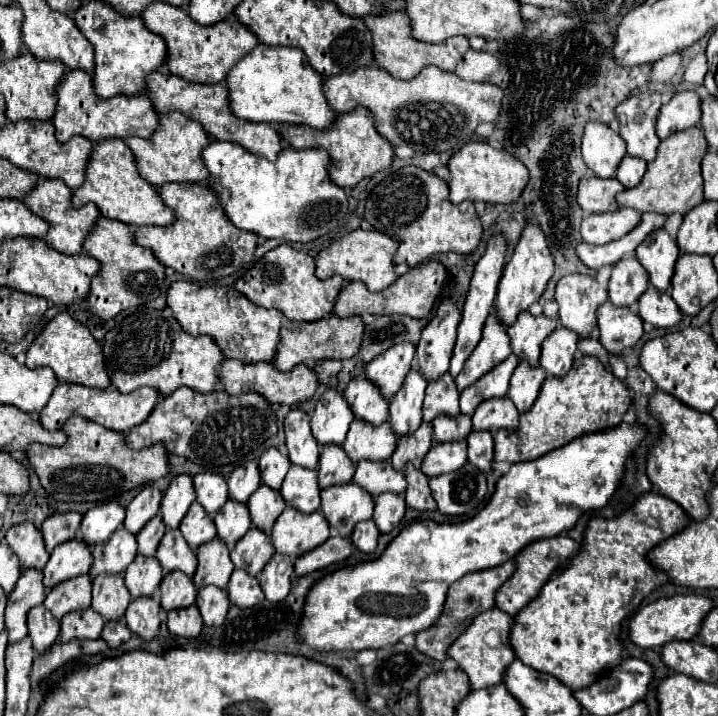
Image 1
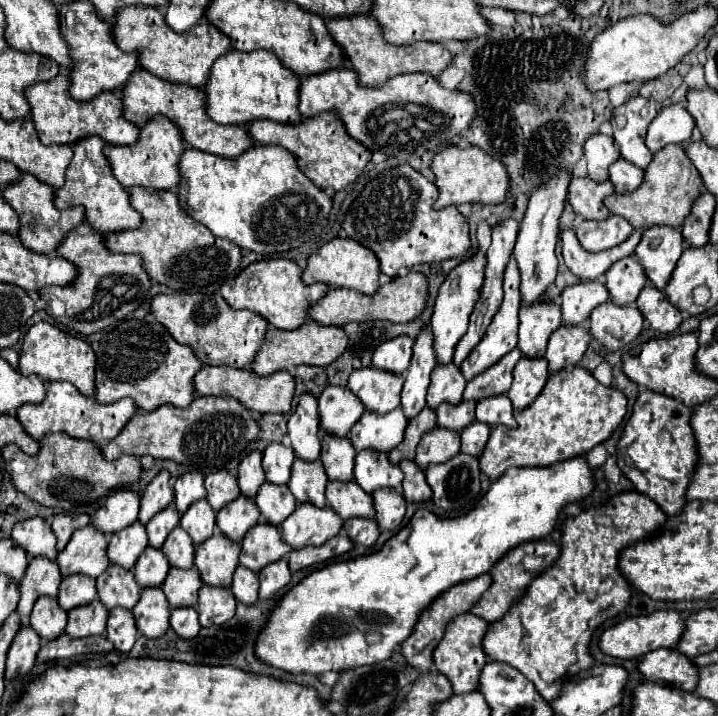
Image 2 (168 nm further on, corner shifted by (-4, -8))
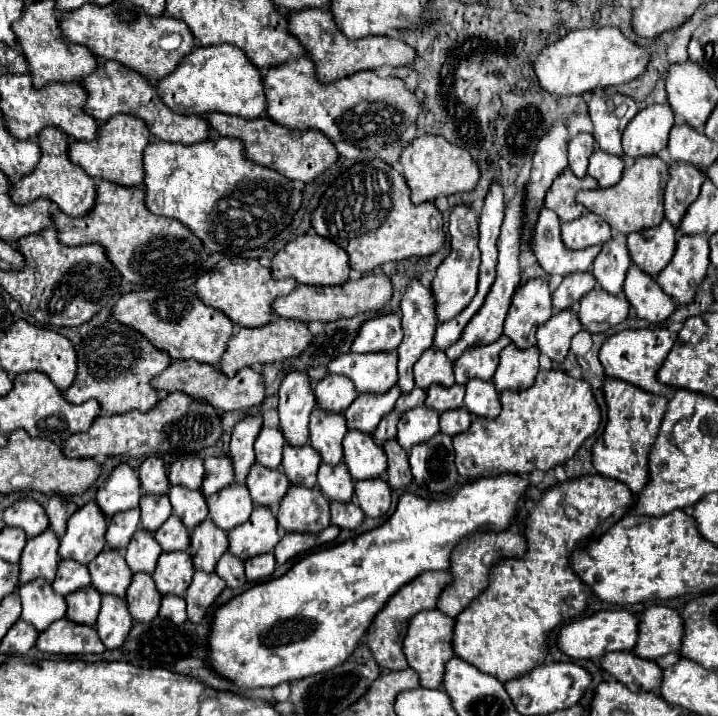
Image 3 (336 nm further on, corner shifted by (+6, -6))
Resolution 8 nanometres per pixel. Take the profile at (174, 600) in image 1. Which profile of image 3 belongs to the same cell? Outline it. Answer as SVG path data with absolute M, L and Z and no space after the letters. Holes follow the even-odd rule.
M164 552L158 560L152 578L160 594L182 596L192 582L192 574L194 574L194 566L188 552L170 552L170 554Z

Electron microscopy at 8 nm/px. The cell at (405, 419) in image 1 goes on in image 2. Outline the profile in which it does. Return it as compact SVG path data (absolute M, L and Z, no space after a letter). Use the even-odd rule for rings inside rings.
M430 326L422 328L414 342L414 354L410 368L406 372L406 382L402 388L402 410L406 418L414 418L426 406L426 390L430 386L430 374L438 364L434 356L434 336Z

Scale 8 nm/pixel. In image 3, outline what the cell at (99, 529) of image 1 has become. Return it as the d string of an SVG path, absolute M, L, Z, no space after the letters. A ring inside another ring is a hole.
M122 464L98 488L96 504L100 506L104 516L110 518L110 516L114 516L118 512L138 508L140 496L142 496L142 492L140 492L138 476L134 474L134 470L130 466Z

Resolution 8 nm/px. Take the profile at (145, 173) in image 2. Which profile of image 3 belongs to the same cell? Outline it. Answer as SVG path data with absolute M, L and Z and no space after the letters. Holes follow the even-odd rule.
M116 114L100 128L100 138L94 142L70 142L70 160L80 164L92 178L108 180L122 186L144 188L144 148L152 140L146 122L132 114Z

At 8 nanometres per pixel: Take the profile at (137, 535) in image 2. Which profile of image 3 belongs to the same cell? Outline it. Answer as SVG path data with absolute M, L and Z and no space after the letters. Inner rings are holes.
M126 510L108 520L108 530L106 530L106 544L112 550L126 550L128 542L132 540L134 532L138 530L140 522L140 510Z

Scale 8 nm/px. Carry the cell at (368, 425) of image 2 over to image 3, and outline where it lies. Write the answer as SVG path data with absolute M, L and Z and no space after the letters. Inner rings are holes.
M396 386L388 390L384 398L368 398L368 394L358 394L356 402L352 402L352 406L344 412L348 430L372 434L378 428L380 420L394 410L398 396L400 396L400 390L396 390Z

